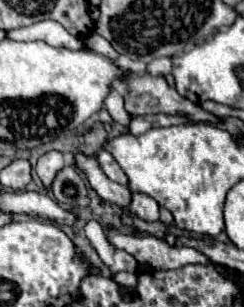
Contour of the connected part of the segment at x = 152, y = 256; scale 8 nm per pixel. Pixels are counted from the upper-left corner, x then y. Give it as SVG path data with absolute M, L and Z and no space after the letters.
M108 231L106 235L112 245L134 255L140 265L150 265L154 269L178 269L188 263L204 263L204 265L210 263L202 253L184 245L170 247L164 239L128 237L128 235L120 235L118 231Z

